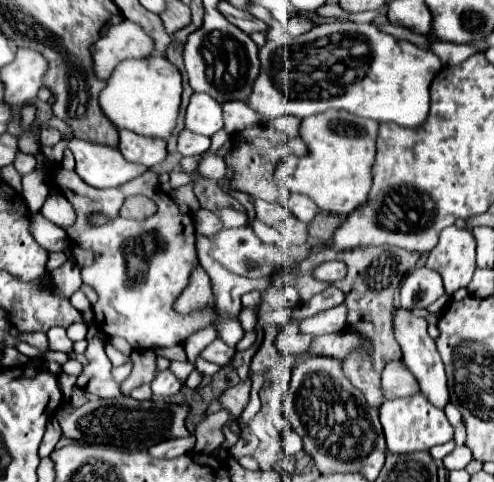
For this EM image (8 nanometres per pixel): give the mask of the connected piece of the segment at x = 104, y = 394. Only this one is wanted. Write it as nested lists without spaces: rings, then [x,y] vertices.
[[[96,335],[94,339],[88,341],[84,357],[86,357],[86,365],[78,377],[78,387],[84,393],[92,393],[102,399],[122,397],[120,383],[112,377],[112,363],[104,353],[102,335]]]

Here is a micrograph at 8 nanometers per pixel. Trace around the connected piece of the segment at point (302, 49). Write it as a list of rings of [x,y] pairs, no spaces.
[[[264,9],[258,11],[260,19],[264,19],[270,29],[268,29],[268,35],[266,35],[266,45],[260,47],[260,77],[256,79],[256,85],[252,89],[252,97],[248,99],[248,105],[252,105],[260,115],[268,117],[268,119],[276,119],[280,115],[296,115],[300,119],[304,117],[310,117],[310,115],[316,115],[316,113],[322,113],[326,109],[344,109],[348,113],[354,113],[358,117],[368,117],[368,119],[374,119],[378,123],[396,123],[396,125],[402,125],[402,127],[416,127],[416,125],[422,125],[428,117],[428,111],[430,111],[430,85],[432,85],[432,79],[436,77],[436,73],[440,71],[442,63],[438,59],[438,55],[434,55],[432,51],[424,51],[420,47],[416,47],[414,43],[406,41],[406,39],[396,39],[392,37],[390,33],[384,33],[378,29],[378,25],[374,23],[354,23],[354,21],[348,21],[348,19],[336,19],[336,21],[328,21],[328,23],[320,23],[316,25],[314,29],[310,29],[308,33],[302,33],[300,37],[290,37],[288,33],[280,33],[280,35],[274,35],[274,29],[276,29],[276,23],[274,23],[274,17],[268,15]]]

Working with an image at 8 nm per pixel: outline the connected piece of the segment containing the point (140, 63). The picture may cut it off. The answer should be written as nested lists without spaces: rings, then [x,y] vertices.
[[[150,55],[146,59],[128,59],[120,63],[100,93],[100,107],[118,129],[130,129],[138,135],[158,139],[168,139],[174,133],[180,101],[182,75],[176,65],[160,55]]]

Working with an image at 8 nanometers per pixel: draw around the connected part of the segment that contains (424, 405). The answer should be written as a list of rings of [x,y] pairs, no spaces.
[[[422,393],[382,403],[380,421],[386,435],[386,447],[390,453],[396,453],[396,455],[428,451],[434,445],[444,445],[452,441],[452,425],[448,423],[444,411],[432,407],[432,403]]]

